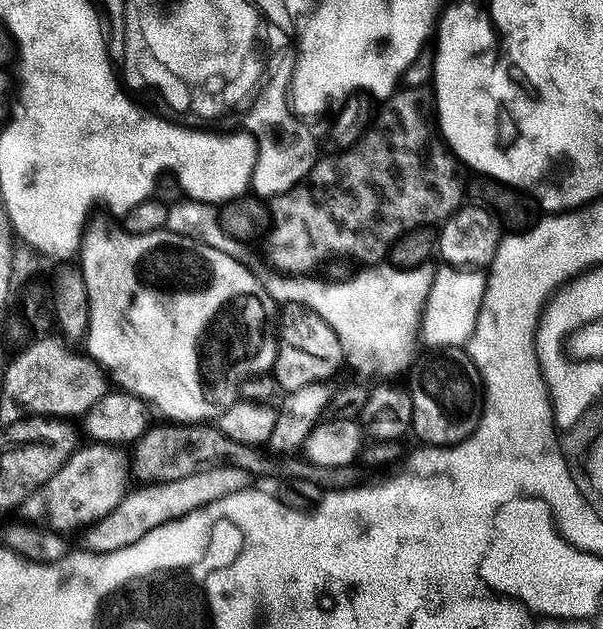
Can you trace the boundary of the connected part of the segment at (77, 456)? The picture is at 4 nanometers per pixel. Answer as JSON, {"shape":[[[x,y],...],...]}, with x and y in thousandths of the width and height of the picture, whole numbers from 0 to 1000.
{"shape":[[[143,706],[124,714],[116,730],[100,742],[78,766],[33,806],[41,828],[50,833],[68,831],[91,846],[129,843],[166,828],[212,782],[212,731],[189,706]]]}

